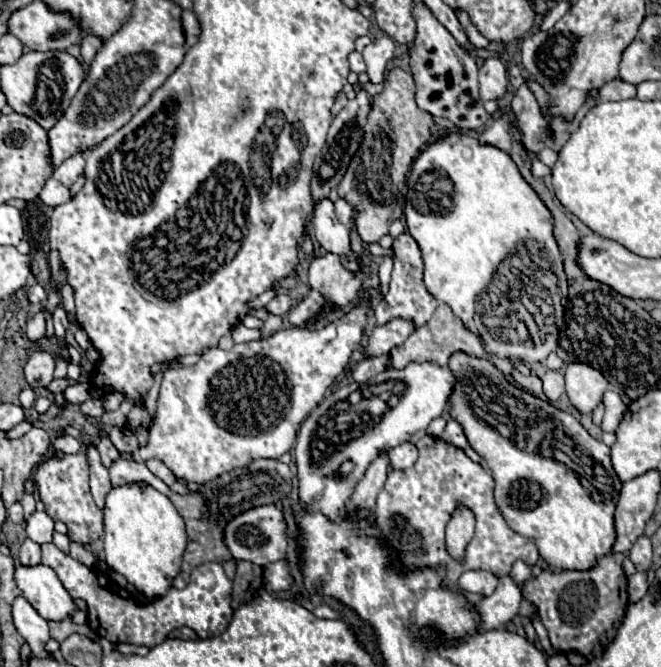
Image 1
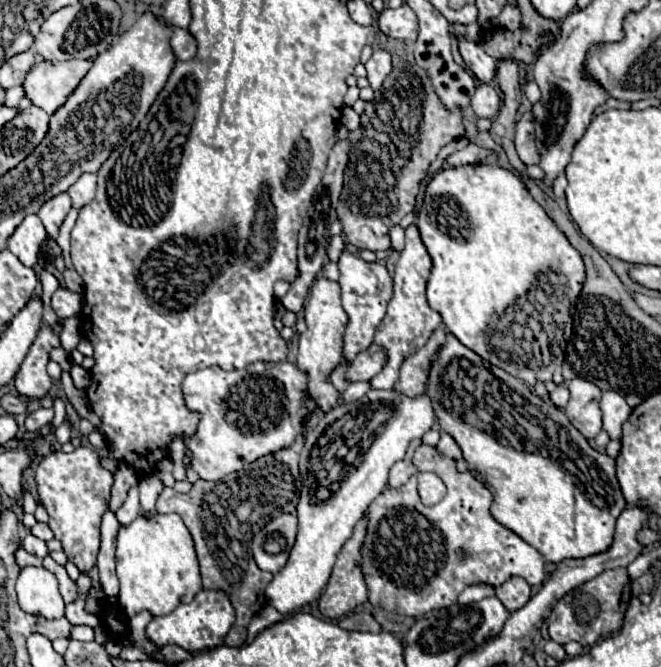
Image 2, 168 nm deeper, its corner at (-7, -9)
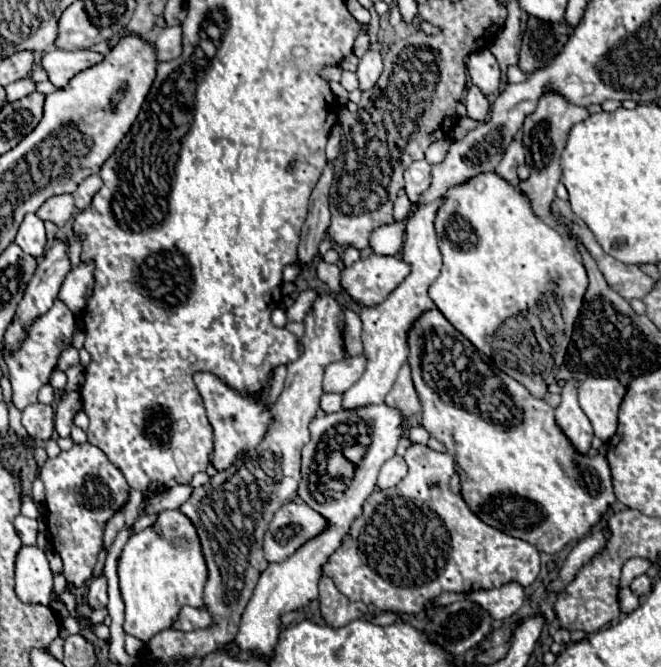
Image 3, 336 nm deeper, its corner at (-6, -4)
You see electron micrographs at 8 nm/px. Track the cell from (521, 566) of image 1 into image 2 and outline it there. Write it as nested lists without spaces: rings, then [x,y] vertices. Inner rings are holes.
[[[514,576],[496,588],[496,598],[506,606],[506,610],[520,610],[530,600],[530,586],[524,578]]]

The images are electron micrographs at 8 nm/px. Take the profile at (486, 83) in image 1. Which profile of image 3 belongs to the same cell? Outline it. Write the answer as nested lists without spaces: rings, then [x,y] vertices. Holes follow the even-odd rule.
[[[471,85],[471,87],[467,89],[465,107],[467,107],[467,115],[469,115],[471,119],[477,119],[477,121],[483,121],[483,119],[489,117],[489,113],[491,113],[489,97],[487,97],[477,85]]]

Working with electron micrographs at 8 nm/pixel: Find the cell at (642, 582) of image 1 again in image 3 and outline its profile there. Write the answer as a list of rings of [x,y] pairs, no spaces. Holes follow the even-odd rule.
[[[627,587],[619,591],[619,605],[623,609],[623,613],[627,613],[625,609],[635,609],[639,605],[639,597],[635,597],[635,593]]]

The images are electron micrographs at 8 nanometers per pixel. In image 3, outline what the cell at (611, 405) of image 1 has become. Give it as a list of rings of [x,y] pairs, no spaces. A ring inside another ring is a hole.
[[[589,377],[579,385],[579,403],[599,439],[609,441],[615,435],[617,411],[623,397],[625,387],[613,379]]]

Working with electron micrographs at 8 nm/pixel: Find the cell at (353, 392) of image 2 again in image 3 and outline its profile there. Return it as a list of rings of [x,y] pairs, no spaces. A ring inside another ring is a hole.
[[[325,393],[321,397],[321,409],[325,413],[335,413],[341,409],[341,403],[343,403],[343,393]]]

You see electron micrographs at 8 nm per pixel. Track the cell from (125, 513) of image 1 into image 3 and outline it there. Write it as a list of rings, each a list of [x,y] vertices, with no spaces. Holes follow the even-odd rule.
[[[161,511],[155,525],[131,535],[119,557],[117,573],[125,601],[123,629],[145,643],[159,631],[169,629],[183,605],[205,607],[205,559],[193,523],[181,511]]]

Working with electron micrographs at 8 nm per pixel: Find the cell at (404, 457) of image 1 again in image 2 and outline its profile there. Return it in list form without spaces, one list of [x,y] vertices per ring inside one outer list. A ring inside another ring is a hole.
[[[400,460],[400,462],[396,462],[396,464],[390,468],[388,486],[390,486],[390,488],[398,488],[398,486],[406,484],[406,482],[408,482],[408,478],[410,478],[412,474],[416,474],[414,466],[412,466],[410,462],[404,462],[404,460]]]

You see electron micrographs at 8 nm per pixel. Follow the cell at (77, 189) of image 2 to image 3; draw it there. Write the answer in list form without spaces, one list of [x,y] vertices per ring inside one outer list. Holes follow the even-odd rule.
[[[89,175],[87,179],[83,179],[83,181],[79,183],[79,187],[75,189],[75,193],[73,193],[75,207],[77,207],[77,209],[89,207],[93,195],[95,195],[99,189],[101,189],[101,177],[99,177],[99,175]]]

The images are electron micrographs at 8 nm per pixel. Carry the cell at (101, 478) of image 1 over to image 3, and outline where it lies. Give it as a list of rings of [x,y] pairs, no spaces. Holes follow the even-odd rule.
[[[103,573],[89,583],[89,605],[93,609],[107,605],[107,579]]]

